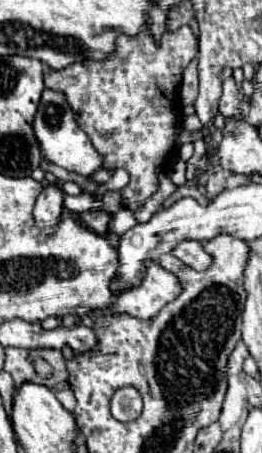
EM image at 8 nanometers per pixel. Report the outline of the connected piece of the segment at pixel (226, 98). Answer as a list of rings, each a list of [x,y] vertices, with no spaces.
[[[229,76],[227,80],[223,80],[223,86],[221,86],[221,94],[219,94],[219,112],[225,116],[225,118],[243,118],[243,114],[239,112],[239,98],[241,98],[241,92],[239,92],[239,86],[235,82],[233,76]]]

